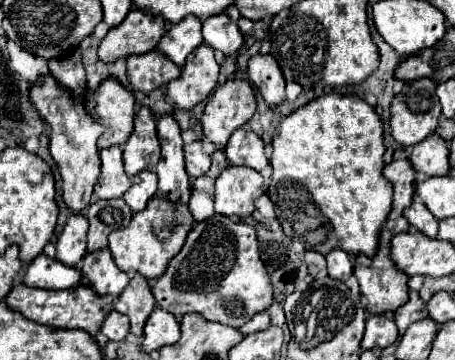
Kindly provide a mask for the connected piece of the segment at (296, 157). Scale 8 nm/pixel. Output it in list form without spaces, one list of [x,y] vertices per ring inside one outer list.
[[[322,96],[286,116],[276,128],[270,156],[270,166],[274,168],[274,174],[266,194],[274,202],[276,218],[290,238],[300,240],[306,248],[322,256],[326,256],[332,250],[326,256],[326,262],[328,276],[334,280],[346,282],[352,276],[350,254],[370,256],[378,248],[378,234],[386,224],[386,214],[390,214],[392,206],[392,186],[382,176],[384,152],[386,148],[382,144],[380,116],[370,104],[356,96]]]

